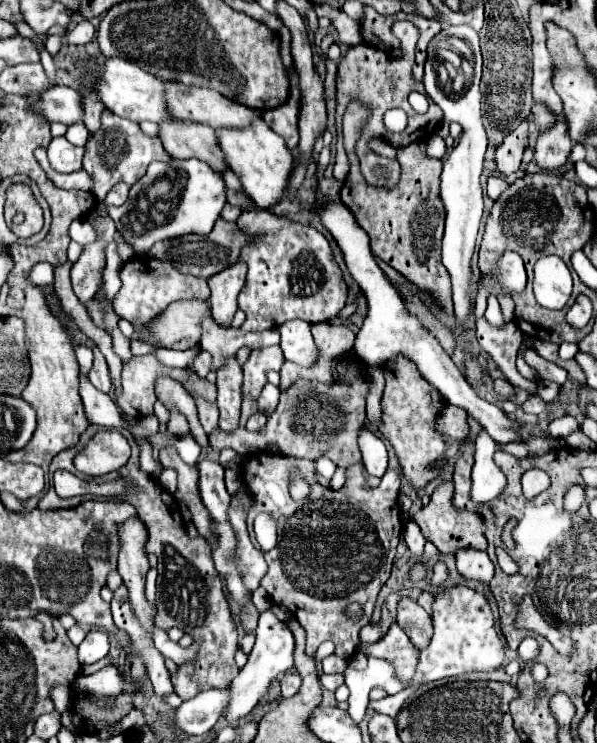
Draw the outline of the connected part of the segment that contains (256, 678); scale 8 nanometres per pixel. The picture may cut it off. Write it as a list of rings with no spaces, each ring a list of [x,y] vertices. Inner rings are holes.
[[[264,611],[258,619],[256,627],[256,643],[248,655],[248,663],[240,669],[240,673],[232,679],[230,683],[230,695],[228,695],[228,705],[224,709],[226,723],[232,727],[238,727],[238,721],[244,719],[256,705],[258,701],[268,693],[270,683],[280,675],[286,673],[294,667],[294,637],[292,631],[284,621],[280,621],[272,611]]]

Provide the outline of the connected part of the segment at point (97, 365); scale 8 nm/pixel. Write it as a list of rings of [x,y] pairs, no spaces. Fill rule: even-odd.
[[[92,347],[94,351],[94,365],[88,373],[88,379],[92,381],[92,385],[100,385],[100,391],[102,393],[110,393],[112,389],[112,383],[110,383],[110,377],[108,377],[108,365],[106,365],[106,359],[104,355],[98,351],[98,347]]]

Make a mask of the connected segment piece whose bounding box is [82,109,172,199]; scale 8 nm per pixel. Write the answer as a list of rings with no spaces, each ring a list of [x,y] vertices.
[[[104,109],[104,115],[100,119],[100,131],[96,135],[88,137],[86,153],[84,153],[84,171],[92,177],[92,193],[98,199],[104,199],[106,193],[120,181],[134,185],[148,169],[152,161],[170,161],[172,157],[162,147],[162,141],[158,137],[148,137],[140,131],[140,127],[128,119],[120,119],[118,115],[112,115],[112,111]]]

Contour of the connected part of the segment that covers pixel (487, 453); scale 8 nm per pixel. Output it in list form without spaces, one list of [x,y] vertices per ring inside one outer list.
[[[482,433],[476,439],[474,467],[472,467],[472,489],[470,499],[474,503],[488,503],[496,499],[506,487],[506,475],[498,469],[492,455],[496,451],[496,443],[488,433]]]

